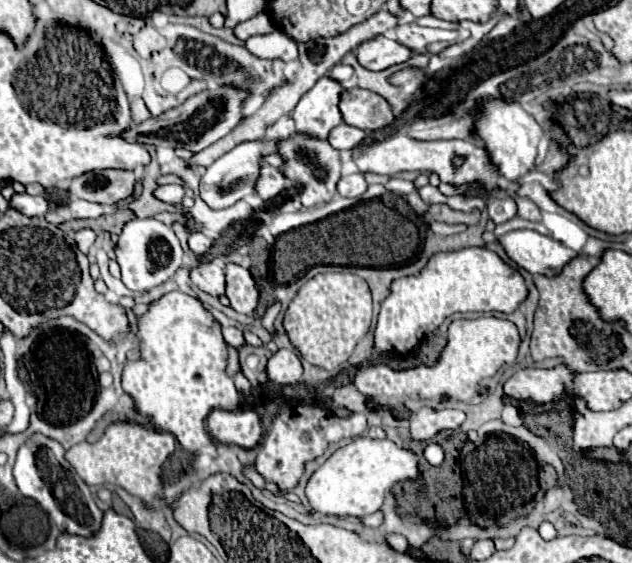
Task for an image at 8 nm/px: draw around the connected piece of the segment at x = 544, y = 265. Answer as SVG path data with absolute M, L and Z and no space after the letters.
M513 230L499 236L509 258L533 276L557 276L567 262L579 256L575 250L563 246L551 236L533 230Z

